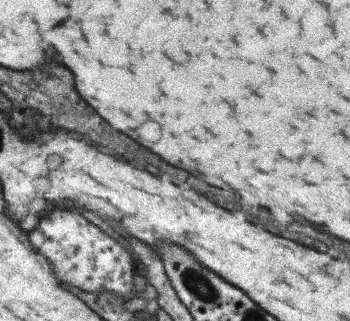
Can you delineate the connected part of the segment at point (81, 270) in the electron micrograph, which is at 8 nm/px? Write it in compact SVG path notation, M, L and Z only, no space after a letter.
M51 211L29 233L29 243L43 257L47 257L59 281L83 291L113 293L123 297L125 301L129 299L129 293L133 289L133 275L137 273L129 253L87 219L83 219L83 215L79 215L77 211Z

